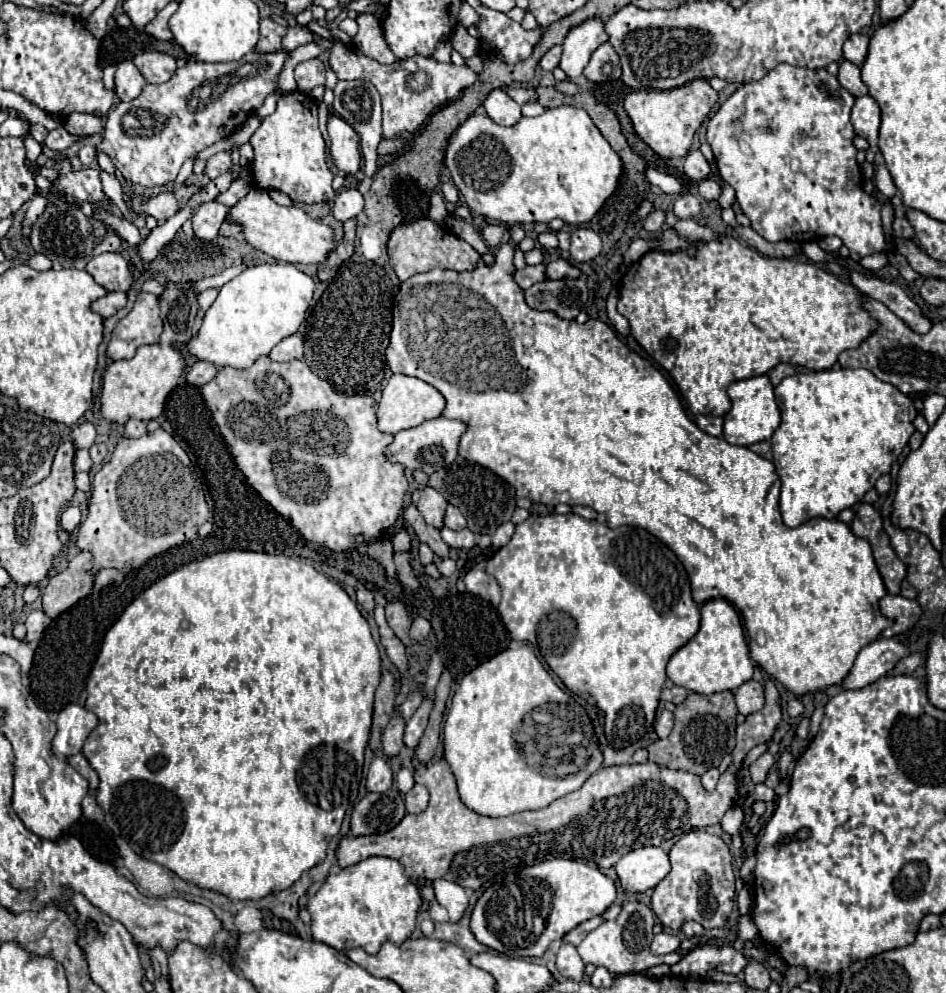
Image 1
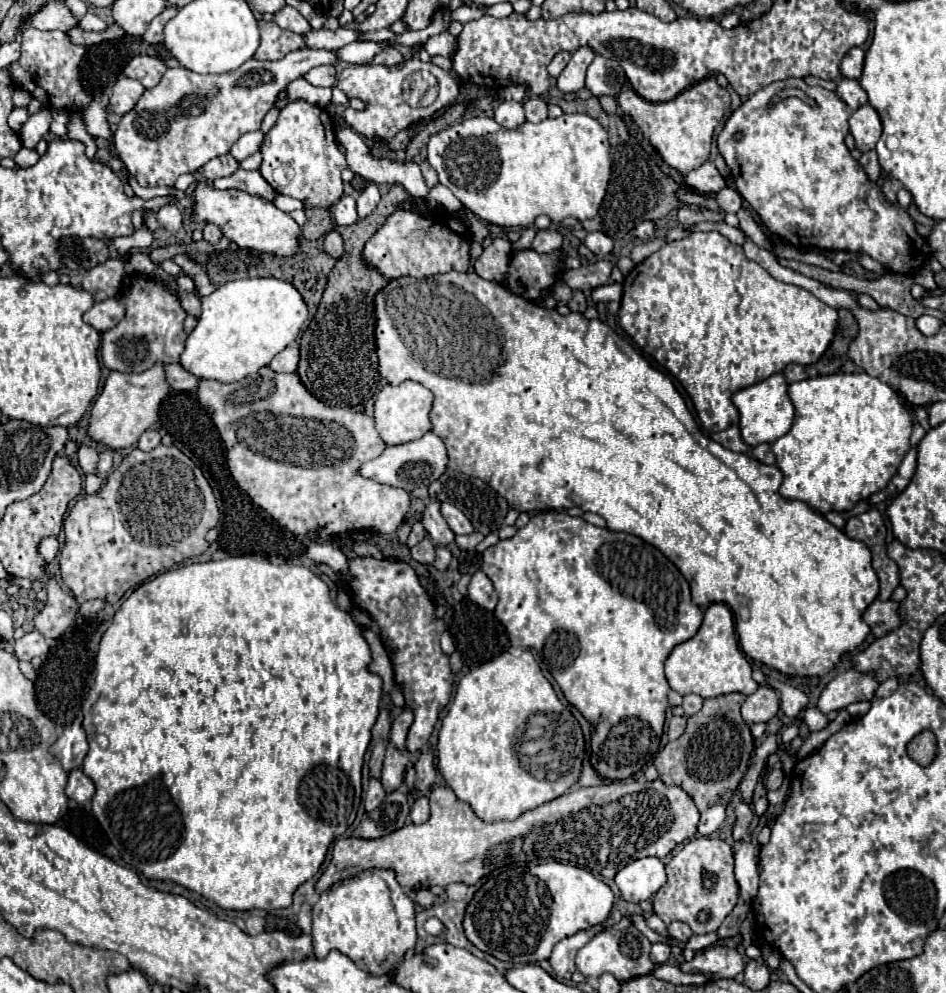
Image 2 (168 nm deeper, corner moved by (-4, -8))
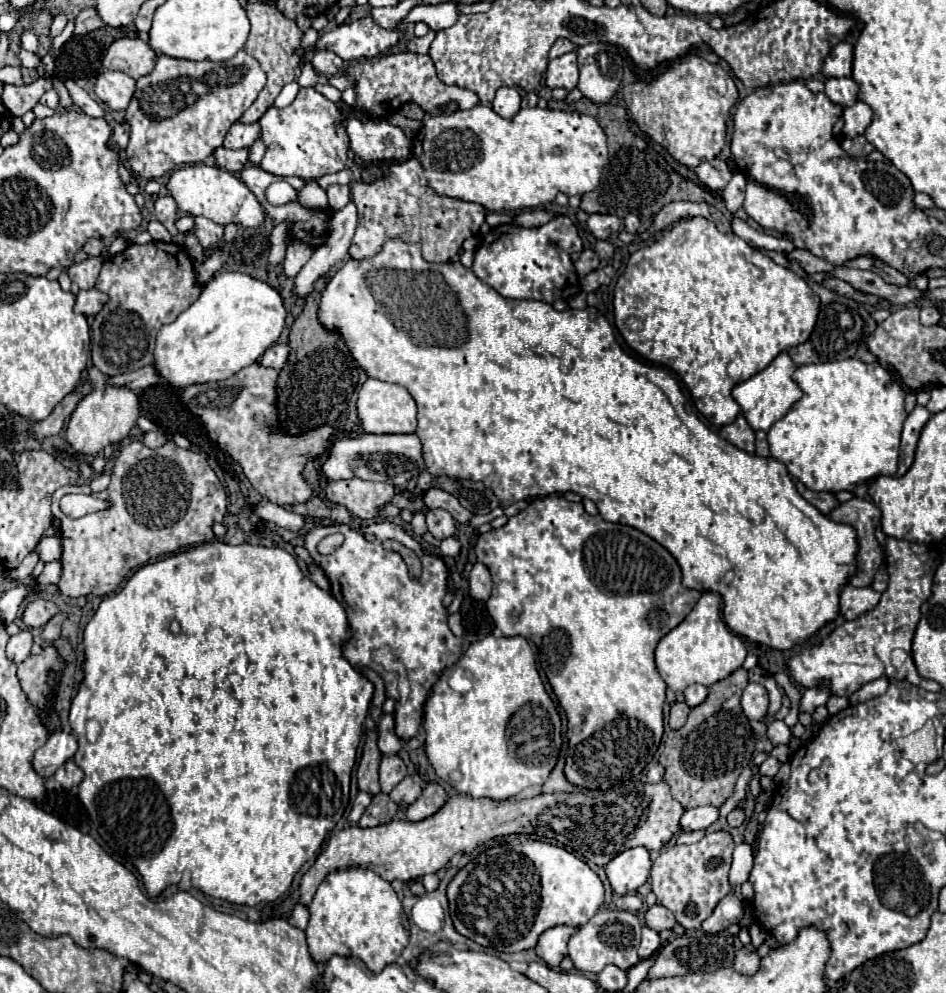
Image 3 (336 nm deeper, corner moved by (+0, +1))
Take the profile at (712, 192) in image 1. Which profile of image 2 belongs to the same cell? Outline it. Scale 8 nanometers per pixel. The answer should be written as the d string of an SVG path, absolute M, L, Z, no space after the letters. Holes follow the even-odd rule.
M724 187L720 193L716 193L716 201L726 213L736 213L742 207L742 197L738 195L736 189L730 187Z

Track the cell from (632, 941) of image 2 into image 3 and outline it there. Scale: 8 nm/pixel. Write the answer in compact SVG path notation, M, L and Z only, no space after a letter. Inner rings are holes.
M602 908L588 924L584 924L578 930L578 934L570 938L568 956L572 958L576 970L582 970L582 972L598 974L608 964L618 966L620 970L628 970L640 962L638 938L640 938L640 922L632 912Z

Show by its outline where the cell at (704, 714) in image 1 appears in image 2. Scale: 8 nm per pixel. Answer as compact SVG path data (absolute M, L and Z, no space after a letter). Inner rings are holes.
M728 693L706 699L704 707L696 715L688 717L688 725L682 737L668 743L654 757L654 765L660 773L660 779L666 785L682 787L692 797L700 813L712 807L714 803L728 805L750 765L754 737L750 733L750 727L740 717L740 707L744 701L746 695L742 693Z

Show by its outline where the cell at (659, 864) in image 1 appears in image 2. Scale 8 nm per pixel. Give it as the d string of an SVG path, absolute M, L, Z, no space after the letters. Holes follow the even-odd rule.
M644 857L622 867L614 877L622 899L640 903L666 883L664 863L658 857Z

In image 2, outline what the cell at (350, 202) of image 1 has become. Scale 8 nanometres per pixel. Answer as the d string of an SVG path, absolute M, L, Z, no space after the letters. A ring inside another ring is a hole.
M348 195L340 197L338 203L332 207L332 217L338 225L352 225L358 221L358 215L356 215L356 201Z

